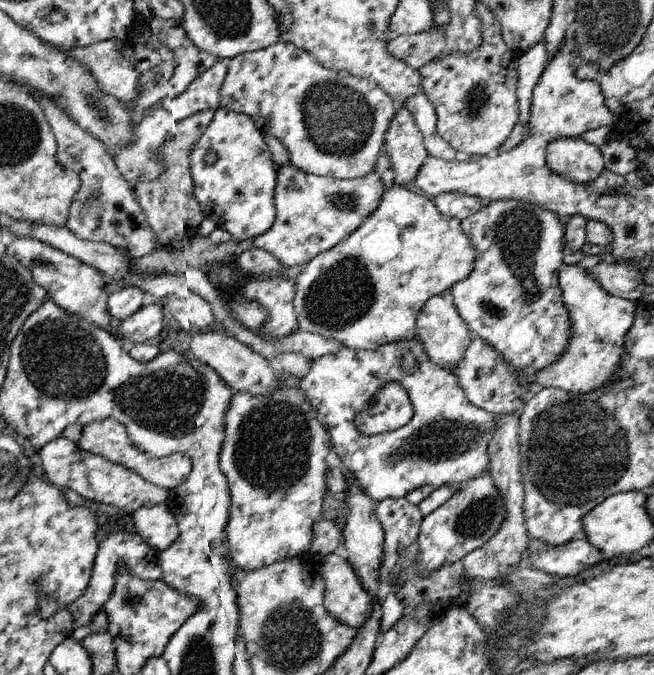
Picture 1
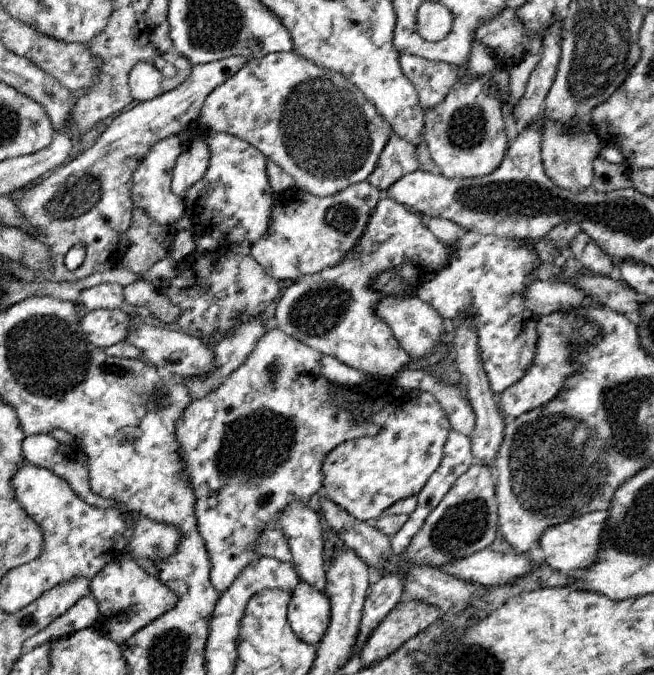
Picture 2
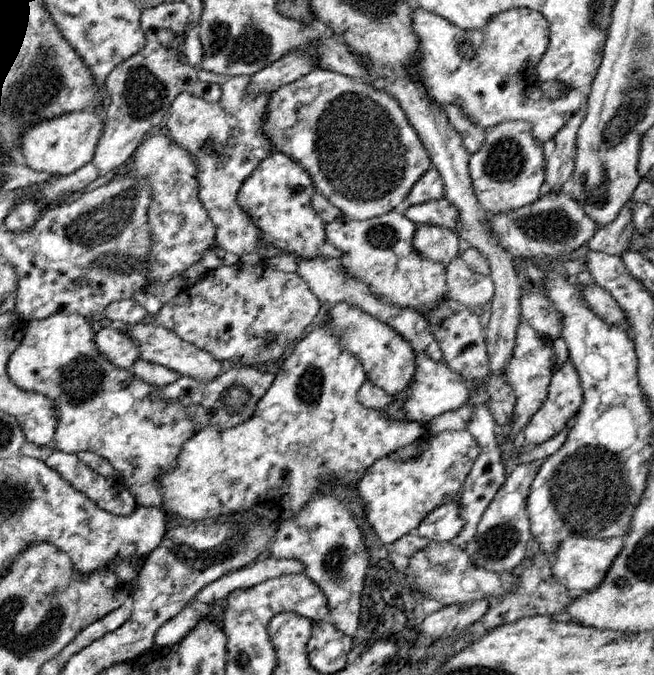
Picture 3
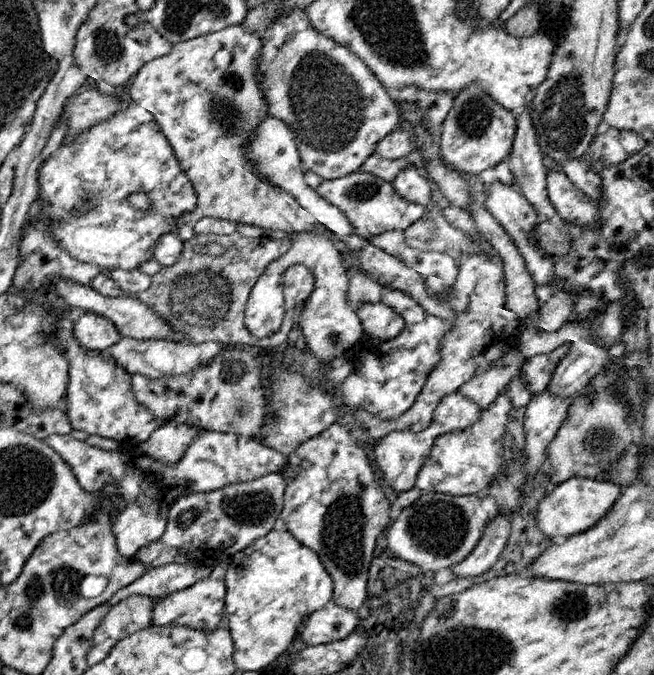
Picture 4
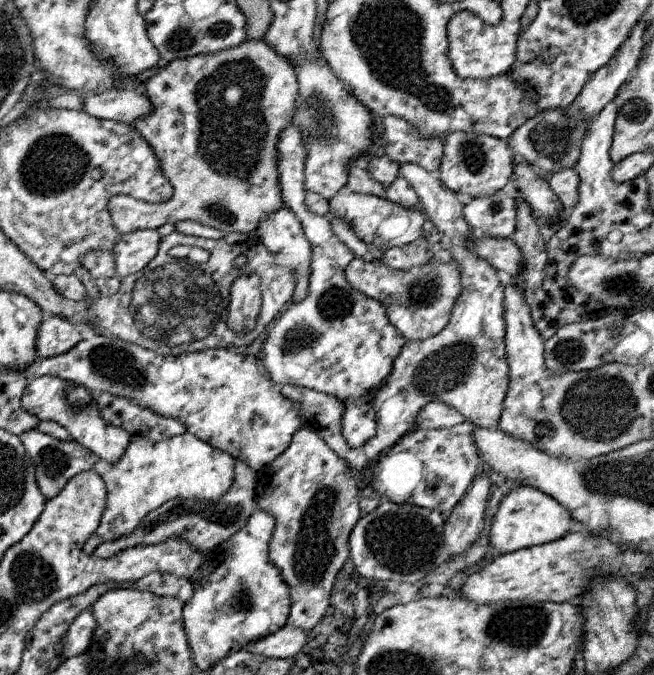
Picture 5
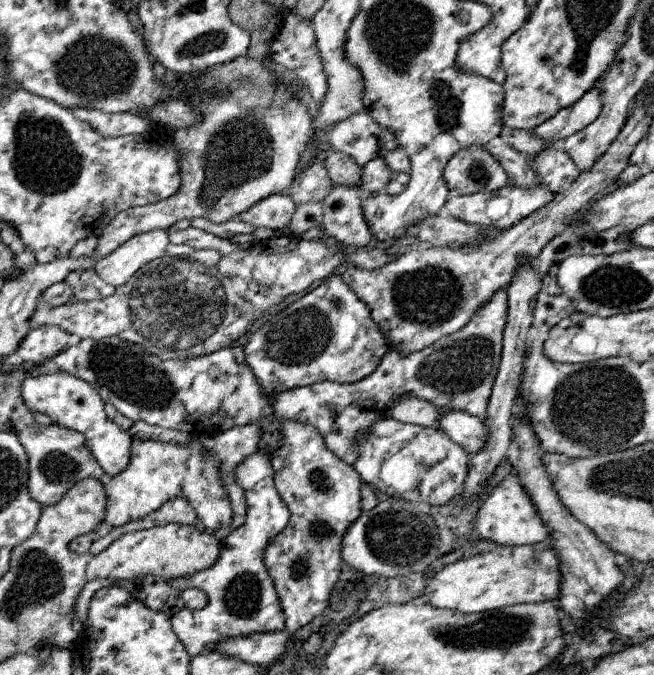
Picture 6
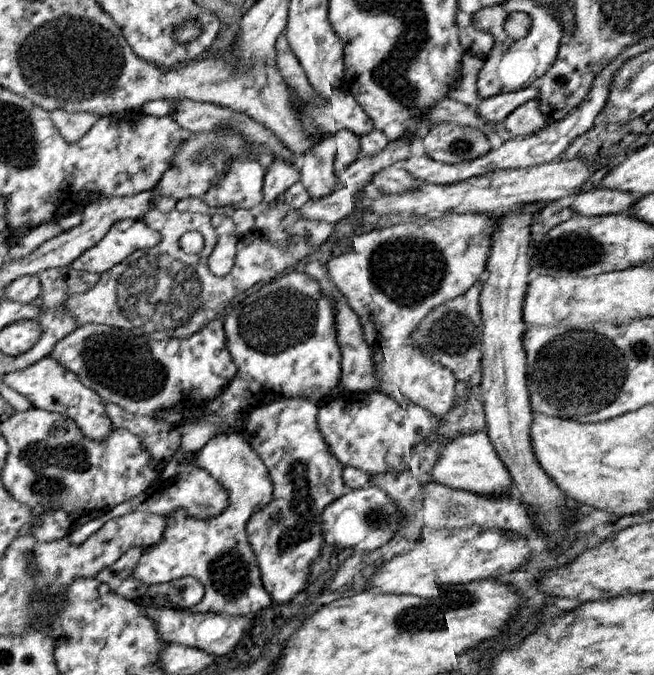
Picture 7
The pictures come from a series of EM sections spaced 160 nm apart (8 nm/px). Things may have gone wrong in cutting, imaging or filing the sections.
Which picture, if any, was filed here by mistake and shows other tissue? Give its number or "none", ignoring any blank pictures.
none

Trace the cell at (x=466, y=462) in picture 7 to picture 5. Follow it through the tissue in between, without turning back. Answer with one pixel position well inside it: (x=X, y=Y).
(x=526, y=518)

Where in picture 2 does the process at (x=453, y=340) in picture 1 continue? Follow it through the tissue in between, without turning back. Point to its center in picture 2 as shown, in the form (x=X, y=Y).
(x=418, y=329)

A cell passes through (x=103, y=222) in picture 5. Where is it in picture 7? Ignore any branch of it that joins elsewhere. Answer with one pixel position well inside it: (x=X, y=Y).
(x=21, y=157)

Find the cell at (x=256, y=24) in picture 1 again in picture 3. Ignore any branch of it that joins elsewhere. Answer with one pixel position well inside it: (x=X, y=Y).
(x=240, y=33)

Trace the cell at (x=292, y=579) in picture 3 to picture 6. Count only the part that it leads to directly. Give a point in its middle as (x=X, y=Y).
(x=241, y=600)

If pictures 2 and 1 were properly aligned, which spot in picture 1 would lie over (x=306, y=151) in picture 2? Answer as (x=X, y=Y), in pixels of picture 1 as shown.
(x=318, y=139)

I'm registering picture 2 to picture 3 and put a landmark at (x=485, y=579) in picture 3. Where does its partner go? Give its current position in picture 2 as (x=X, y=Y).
(x=458, y=553)

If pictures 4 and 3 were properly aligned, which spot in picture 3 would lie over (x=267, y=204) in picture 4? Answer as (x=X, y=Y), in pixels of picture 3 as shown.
(x=279, y=235)

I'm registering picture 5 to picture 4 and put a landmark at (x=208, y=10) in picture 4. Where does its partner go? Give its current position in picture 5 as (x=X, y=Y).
(x=208, y=26)

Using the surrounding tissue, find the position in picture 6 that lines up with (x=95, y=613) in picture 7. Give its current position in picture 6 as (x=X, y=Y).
(x=106, y=624)

